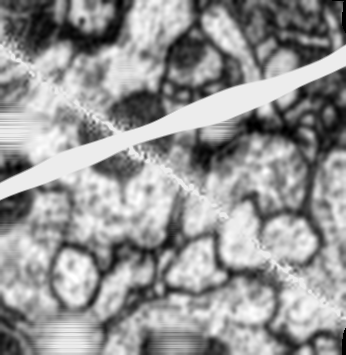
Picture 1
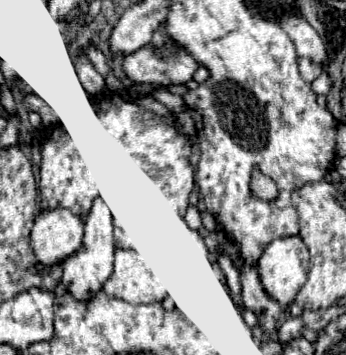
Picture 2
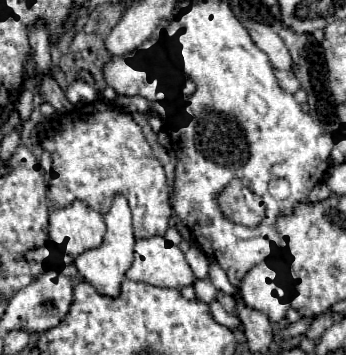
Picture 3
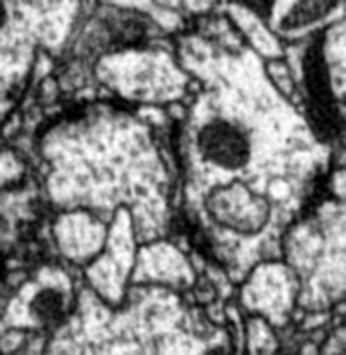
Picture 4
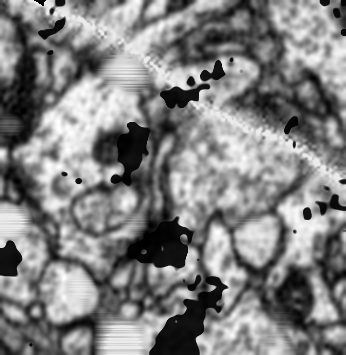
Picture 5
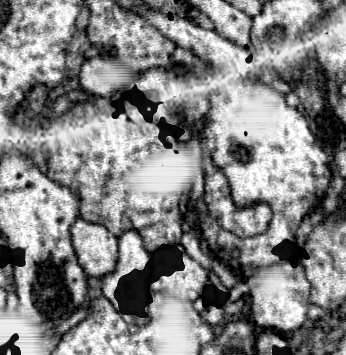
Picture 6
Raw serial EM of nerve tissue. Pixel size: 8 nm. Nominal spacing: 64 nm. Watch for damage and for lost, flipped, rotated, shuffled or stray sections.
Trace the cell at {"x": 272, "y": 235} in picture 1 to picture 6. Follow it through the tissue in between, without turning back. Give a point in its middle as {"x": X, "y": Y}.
{"x": 95, "y": 249}

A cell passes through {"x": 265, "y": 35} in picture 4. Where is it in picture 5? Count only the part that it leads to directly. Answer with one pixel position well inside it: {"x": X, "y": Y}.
{"x": 119, "y": 20}

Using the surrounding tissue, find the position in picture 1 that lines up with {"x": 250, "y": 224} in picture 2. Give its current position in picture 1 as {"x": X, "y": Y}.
{"x": 116, "y": 251}

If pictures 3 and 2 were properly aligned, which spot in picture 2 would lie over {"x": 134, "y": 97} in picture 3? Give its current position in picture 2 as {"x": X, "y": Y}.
{"x": 148, "y": 85}

